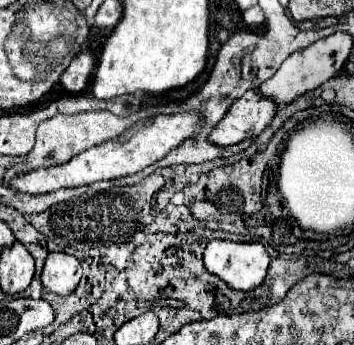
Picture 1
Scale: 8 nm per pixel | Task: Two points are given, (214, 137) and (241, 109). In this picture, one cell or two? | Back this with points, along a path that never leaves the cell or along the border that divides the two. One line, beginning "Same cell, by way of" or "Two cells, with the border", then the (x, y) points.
Same cell, by way of (227, 128)

